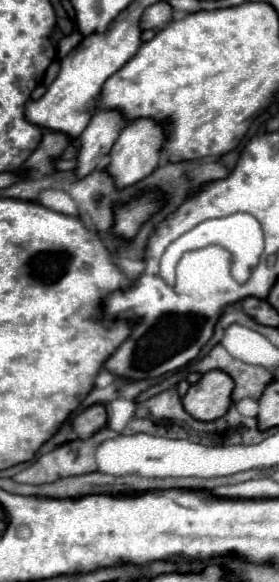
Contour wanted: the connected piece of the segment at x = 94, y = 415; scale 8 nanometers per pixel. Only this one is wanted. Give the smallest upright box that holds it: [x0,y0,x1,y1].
[72,404,106,440]

